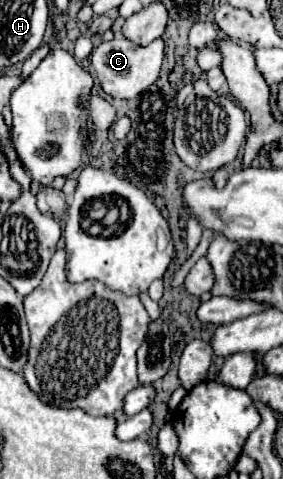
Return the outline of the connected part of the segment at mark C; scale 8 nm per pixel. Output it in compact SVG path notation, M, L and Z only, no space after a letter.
M115 37L113 41L99 43L91 51L91 65L101 83L101 89L113 99L133 99L141 91L151 87L159 77L161 61L163 61L163 39L155 39L147 47L137 47L135 43L123 37Z

